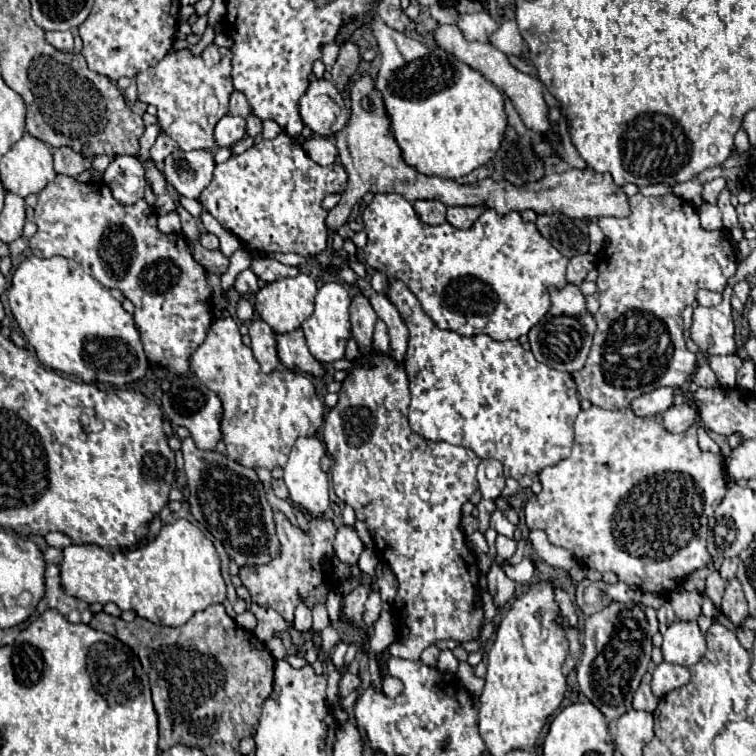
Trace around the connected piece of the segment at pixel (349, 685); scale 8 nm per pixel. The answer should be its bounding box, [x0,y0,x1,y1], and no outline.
[339,674,361,698]

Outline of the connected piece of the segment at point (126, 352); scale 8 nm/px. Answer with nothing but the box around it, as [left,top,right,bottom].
[7,256,149,386]

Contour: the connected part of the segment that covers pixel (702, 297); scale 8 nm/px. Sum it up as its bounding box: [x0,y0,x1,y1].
[697,290,721,306]

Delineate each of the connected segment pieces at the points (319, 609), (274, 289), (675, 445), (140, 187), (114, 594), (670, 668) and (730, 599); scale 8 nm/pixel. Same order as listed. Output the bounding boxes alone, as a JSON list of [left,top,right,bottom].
[[311,604,329,634],[255,272,317,334],[523,406,727,596],[103,156,147,204],[59,520,227,626],[651,662,689,698],[721,578,749,624]]

